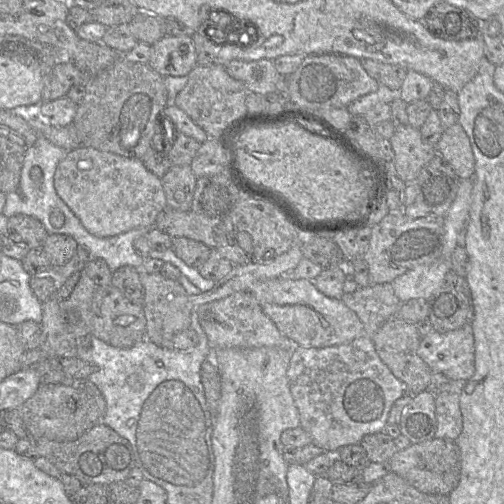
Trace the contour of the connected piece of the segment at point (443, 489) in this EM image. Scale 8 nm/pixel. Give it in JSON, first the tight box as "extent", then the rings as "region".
{"extent":[389,438,461,495],"region":[[[433,438],[398,450],[389,460],[391,472],[399,475],[418,491],[449,495],[458,485],[461,470],[460,449],[455,440]]]}

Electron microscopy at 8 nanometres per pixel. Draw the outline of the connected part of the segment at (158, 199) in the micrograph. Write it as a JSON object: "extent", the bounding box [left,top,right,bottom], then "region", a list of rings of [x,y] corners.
{"extent":[54,146,168,238],"region":[[[80,146],[69,151],[56,168],[54,187],[58,196],[79,218],[86,230],[102,238],[154,226],[157,215],[168,207],[161,179],[150,172],[141,159],[128,158],[91,147]]]}

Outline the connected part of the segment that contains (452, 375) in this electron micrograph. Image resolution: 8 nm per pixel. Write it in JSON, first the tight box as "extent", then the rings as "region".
{"extent":[417,323,475,383],"region":[[[467,323],[457,330],[434,331],[422,337],[417,353],[432,373],[441,373],[458,383],[468,381],[475,372],[475,343],[471,323]]]}

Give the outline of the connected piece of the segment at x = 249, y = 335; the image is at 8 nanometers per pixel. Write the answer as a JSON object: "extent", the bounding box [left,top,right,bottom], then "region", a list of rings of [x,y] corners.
{"extent":[197,292,297,352],"region":[[[235,292],[223,299],[202,304],[197,308],[197,319],[212,349],[275,347],[292,352],[297,346],[280,332],[251,292]]]}

